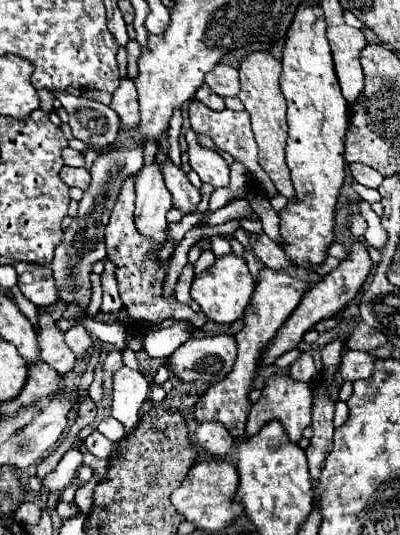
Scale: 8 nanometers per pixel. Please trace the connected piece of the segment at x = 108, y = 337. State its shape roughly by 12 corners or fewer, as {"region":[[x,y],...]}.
{"region":[[88,319],[87,330],[103,343],[126,347],[126,329],[118,322],[105,325]]}

